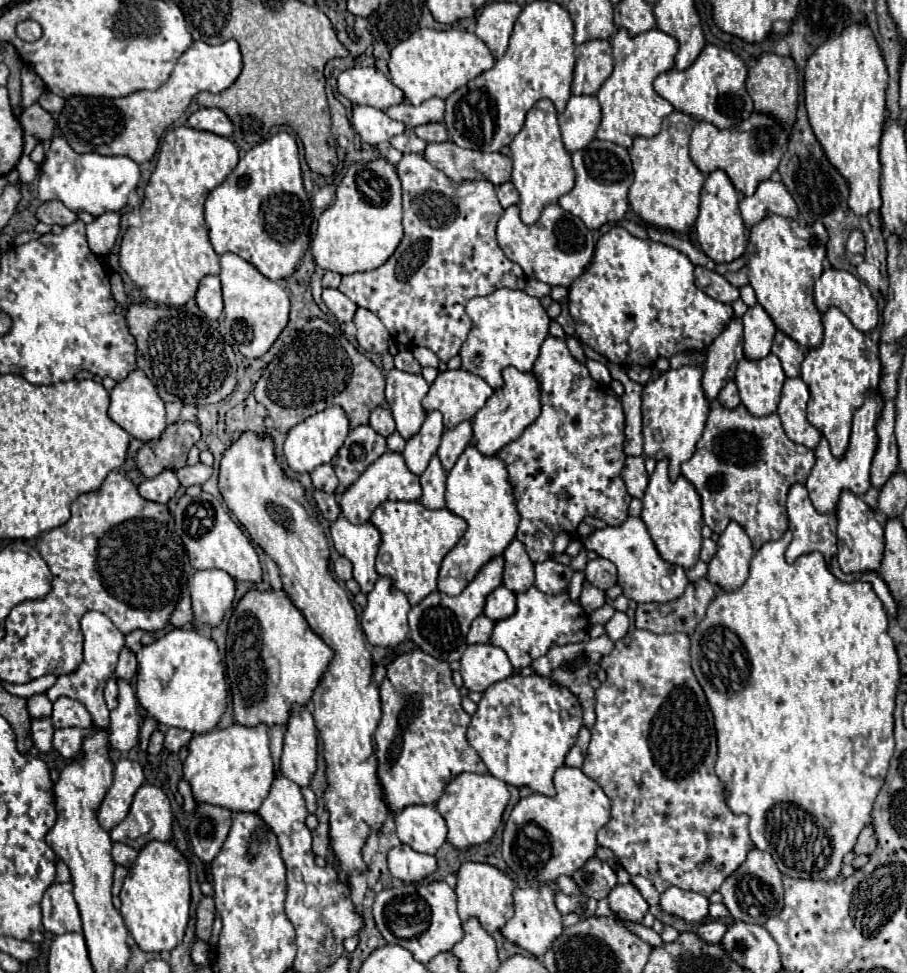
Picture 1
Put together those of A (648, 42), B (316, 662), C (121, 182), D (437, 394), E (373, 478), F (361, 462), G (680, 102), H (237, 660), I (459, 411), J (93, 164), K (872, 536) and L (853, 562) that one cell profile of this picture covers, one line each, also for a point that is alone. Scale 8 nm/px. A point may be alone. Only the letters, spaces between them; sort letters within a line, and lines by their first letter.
A
B H
C J
D I
E
F
G
K L

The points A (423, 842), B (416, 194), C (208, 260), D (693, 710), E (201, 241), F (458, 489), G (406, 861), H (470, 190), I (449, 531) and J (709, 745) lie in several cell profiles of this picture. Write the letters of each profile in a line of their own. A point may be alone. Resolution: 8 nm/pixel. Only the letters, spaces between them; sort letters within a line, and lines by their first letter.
A
B H
C E
D J
F
G
I

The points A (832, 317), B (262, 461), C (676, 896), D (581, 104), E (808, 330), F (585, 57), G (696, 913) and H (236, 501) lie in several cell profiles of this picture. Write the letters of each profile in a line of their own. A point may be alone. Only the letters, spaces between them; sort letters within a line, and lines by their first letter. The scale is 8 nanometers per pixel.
A
B H
C G
D
E
F

